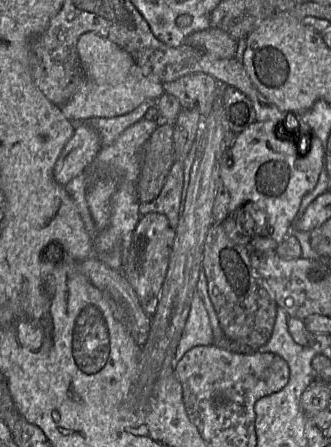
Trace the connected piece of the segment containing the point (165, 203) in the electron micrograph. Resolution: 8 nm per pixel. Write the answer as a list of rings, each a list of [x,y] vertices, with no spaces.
[[[175,160],[158,197],[151,202],[140,204],[140,215],[163,214],[167,217],[170,227],[175,230],[180,219],[179,207],[183,182],[184,165],[182,162]]]

